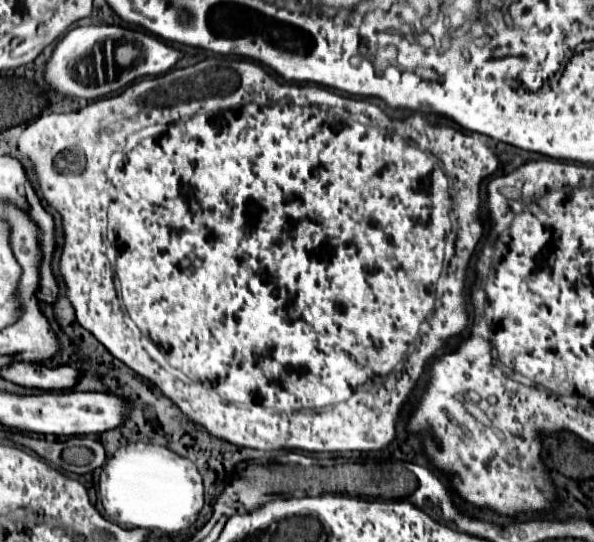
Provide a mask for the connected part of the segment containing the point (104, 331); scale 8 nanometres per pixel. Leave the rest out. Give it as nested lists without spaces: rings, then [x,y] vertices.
[[[205,58],[203,62],[189,66],[189,68],[173,68],[167,74],[155,76],[155,78],[143,78],[133,82],[125,92],[103,98],[97,102],[91,102],[79,112],[71,114],[47,114],[31,122],[25,132],[19,138],[19,150],[25,152],[31,162],[35,164],[39,186],[45,196],[45,200],[59,210],[63,218],[63,230],[65,230],[65,246],[61,254],[61,274],[67,284],[67,298],[71,300],[79,324],[89,330],[117,360],[127,364],[131,370],[135,370],[139,376],[151,380],[169,400],[173,400],[185,418],[189,422],[201,424],[207,428],[207,432],[215,438],[227,440],[235,446],[247,446],[257,450],[303,450],[303,452],[349,452],[349,450],[381,450],[389,442],[395,440],[395,422],[399,416],[401,406],[409,398],[409,394],[415,388],[415,382],[423,374],[428,363],[433,359],[437,350],[442,350],[450,340],[457,340],[469,328],[466,307],[467,292],[464,288],[467,262],[483,234],[481,224],[477,222],[479,212],[479,184],[483,178],[491,176],[497,166],[497,154],[481,140],[479,134],[473,132],[459,132],[448,124],[430,124],[420,113],[412,113],[404,118],[397,119],[387,115],[380,106],[375,106],[366,98],[345,98],[337,96],[335,92],[329,92],[327,88],[319,86],[289,86],[273,80],[261,66],[247,62],[247,60],[221,60],[221,58]]]

